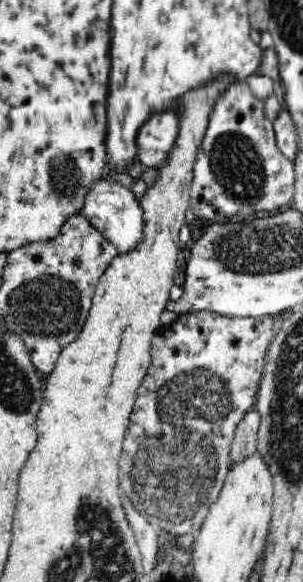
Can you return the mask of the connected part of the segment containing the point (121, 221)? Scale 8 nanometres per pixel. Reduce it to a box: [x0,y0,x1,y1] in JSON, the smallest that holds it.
[81,177,144,253]

